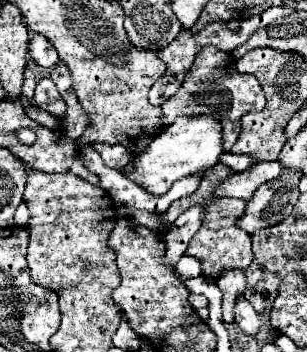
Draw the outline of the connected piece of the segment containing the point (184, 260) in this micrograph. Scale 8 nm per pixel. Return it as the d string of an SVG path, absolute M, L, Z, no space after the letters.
M183 255L183 257L179 259L179 263L177 263L177 269L175 269L175 271L177 271L177 273L181 273L181 277L183 277L183 279L203 275L203 273L201 273L201 261L197 261L195 257L189 257L189 255Z

